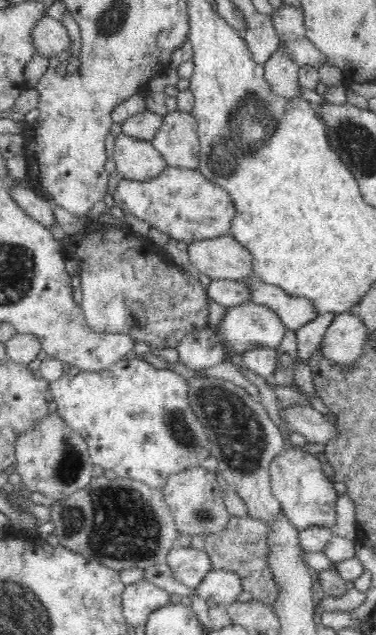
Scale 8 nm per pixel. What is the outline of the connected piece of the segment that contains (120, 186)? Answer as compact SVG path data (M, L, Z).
M170 165L156 178L147 181L131 181L124 179L124 177L118 178L118 182L114 186L113 199L115 206L120 207L124 214L132 214L140 220L145 220L152 228L157 228L160 232L170 235L174 240L183 241L186 244L190 244L194 240L230 235L230 222L234 220L235 214L230 196L227 196L222 187L210 182L210 179L200 173L200 170Z

